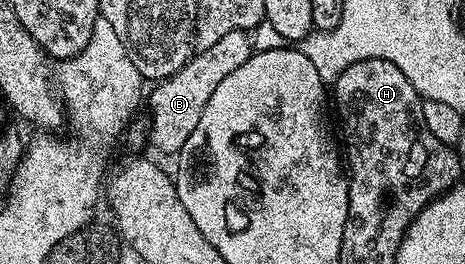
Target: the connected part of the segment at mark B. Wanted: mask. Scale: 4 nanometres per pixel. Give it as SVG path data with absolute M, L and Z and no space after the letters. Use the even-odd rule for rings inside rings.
M243 29L231 30L219 35L215 40L207 43L204 50L189 58L187 64L169 78L163 79L152 90L152 99L147 99L146 110L152 113L150 122L150 142L153 142L164 154L179 155L182 144L190 140L190 132L198 128L198 120L202 120L202 112L206 104L210 104L210 96L214 96L214 88L230 76L237 68L242 68L246 60L254 53L252 42L247 38Z

